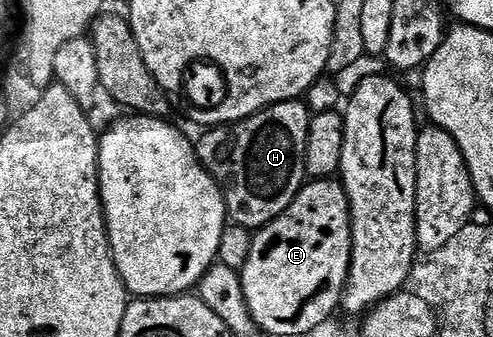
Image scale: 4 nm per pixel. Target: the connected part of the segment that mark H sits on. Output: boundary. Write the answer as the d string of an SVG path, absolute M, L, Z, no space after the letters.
M303 100L283 101L263 109L253 117L237 121L235 125L221 125L207 130L208 133L196 145L205 169L212 174L220 192L224 194L224 207L227 216L235 224L244 225L251 231L269 225L300 194L306 184L304 172L304 156L306 155L306 139L308 138L308 122L310 110Z

